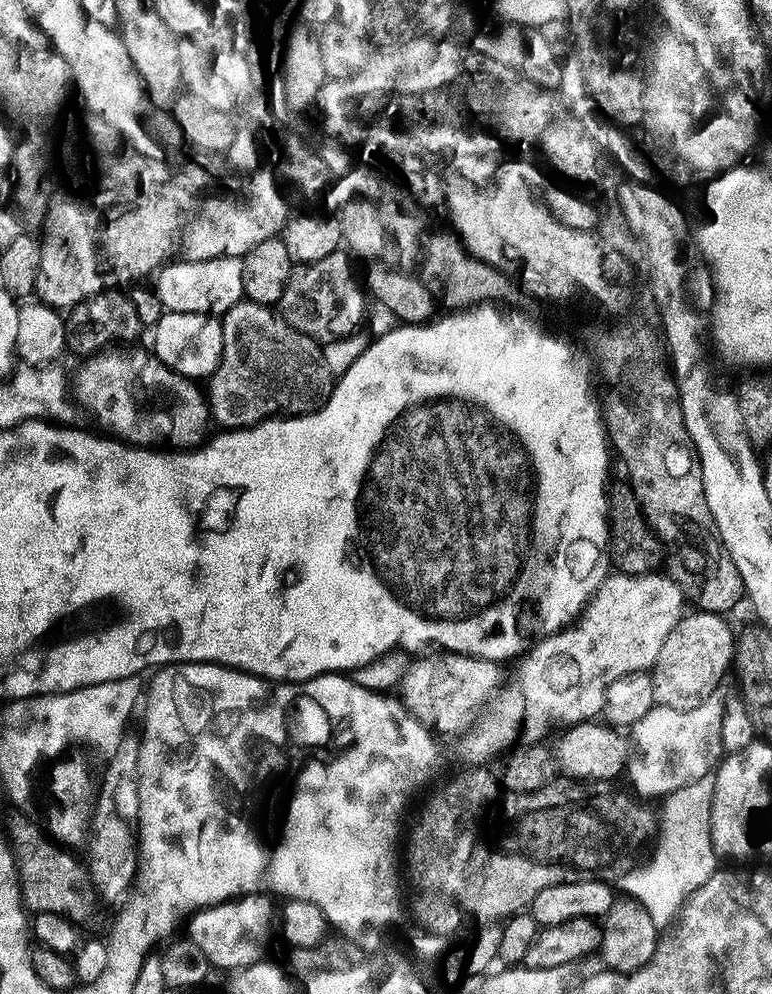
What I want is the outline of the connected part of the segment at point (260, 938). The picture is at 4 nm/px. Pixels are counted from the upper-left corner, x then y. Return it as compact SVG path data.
M257 894L204 909L189 919L188 938L206 954L209 965L215 969L218 967L237 972L251 968L265 959L267 941L272 936L272 924L276 922L273 903L275 901L271 897Z

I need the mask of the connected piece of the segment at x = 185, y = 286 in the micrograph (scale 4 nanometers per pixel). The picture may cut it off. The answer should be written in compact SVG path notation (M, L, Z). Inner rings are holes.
M185 259L181 264L170 263L164 266L155 277L154 287L158 298L162 298L165 313L177 312L178 314L198 314L222 318L234 306L238 306L245 299L243 292L243 259L239 260L211 260L210 262L190 262Z

